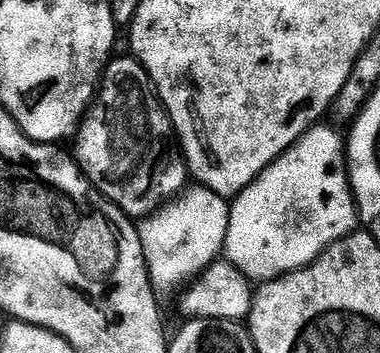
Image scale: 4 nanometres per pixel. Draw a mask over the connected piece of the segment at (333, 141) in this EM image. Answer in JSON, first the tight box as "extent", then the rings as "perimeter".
{"extent":[222,124,358,284],"perimeter":[[[317,124],[307,130],[285,154],[274,159],[242,193],[231,199],[222,254],[253,283],[263,284],[281,274],[303,270],[312,265],[323,250],[357,229],[358,211],[348,181],[346,142],[342,134],[340,138],[338,131],[331,130],[336,128],[324,125]]]}

